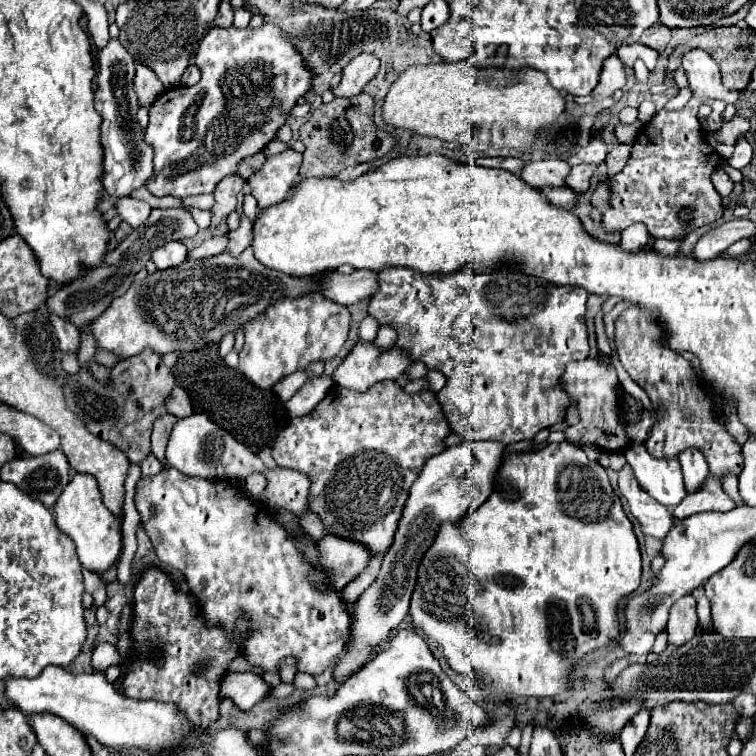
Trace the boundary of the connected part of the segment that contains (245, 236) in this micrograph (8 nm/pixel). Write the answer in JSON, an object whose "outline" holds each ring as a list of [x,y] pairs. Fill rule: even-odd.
{"outline":[[[237,207],[237,213],[239,213],[239,229],[229,233],[229,243],[227,243],[227,251],[235,255],[239,255],[251,243],[251,219],[245,217],[241,207]]]}

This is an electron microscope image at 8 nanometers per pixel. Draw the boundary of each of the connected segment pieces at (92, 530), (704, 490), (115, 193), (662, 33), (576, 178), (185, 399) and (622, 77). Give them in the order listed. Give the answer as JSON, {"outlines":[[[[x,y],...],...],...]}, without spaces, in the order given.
{"outlines":[[[[77,473],[59,495],[53,507],[53,515],[59,531],[75,543],[83,569],[89,569],[93,573],[105,573],[111,569],[121,553],[121,519],[111,515],[103,505],[95,477]]],[[[709,475],[699,491],[687,495],[673,509],[673,515],[675,515],[675,519],[687,519],[687,517],[691,517],[695,513],[703,513],[703,511],[731,511],[735,507],[737,507],[735,501],[723,491],[721,479]]],[[[111,39],[97,53],[97,91],[95,91],[95,109],[103,117],[101,125],[101,145],[105,151],[103,169],[105,169],[105,189],[107,189],[107,205],[115,207],[115,201],[121,197],[129,197],[133,191],[147,185],[153,175],[153,147],[145,141],[145,131],[137,121],[137,93],[133,89],[135,61],[125,51],[125,47]]],[[[657,23],[657,25],[649,27],[649,29],[643,33],[643,37],[641,37],[641,43],[649,45],[651,49],[655,49],[655,51],[659,51],[659,53],[665,51],[665,45],[667,45],[669,41],[671,41],[671,29],[665,27],[663,23]]],[[[589,163],[589,165],[577,165],[577,167],[571,169],[571,173],[567,177],[567,185],[571,189],[575,189],[577,193],[585,193],[587,187],[589,187],[591,177],[597,175],[597,171],[599,171],[599,165],[593,165],[593,163]]],[[[175,387],[173,389],[171,397],[167,399],[167,411],[169,413],[175,413],[177,419],[183,419],[183,417],[187,417],[187,415],[193,413],[191,399],[189,399],[189,395],[187,395],[185,389],[181,389],[181,387]]],[[[611,55],[603,63],[599,85],[591,91],[591,97],[593,99],[609,99],[617,89],[623,89],[625,83],[627,83],[627,75],[625,75],[623,63],[619,61],[617,55]]]]}

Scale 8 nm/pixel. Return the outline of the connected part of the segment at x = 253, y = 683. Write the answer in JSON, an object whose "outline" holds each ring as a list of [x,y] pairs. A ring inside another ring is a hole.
{"outline":[[[225,673],[219,681],[219,695],[247,711],[267,697],[269,685],[257,673]]]}

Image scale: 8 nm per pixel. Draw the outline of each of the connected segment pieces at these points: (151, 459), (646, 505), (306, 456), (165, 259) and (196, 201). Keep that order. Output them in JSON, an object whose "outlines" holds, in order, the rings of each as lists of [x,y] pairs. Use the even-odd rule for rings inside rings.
{"outlines":[[[[151,453],[143,463],[141,463],[141,477],[143,479],[149,479],[149,477],[155,477],[161,473],[161,463],[155,459],[155,455]]],[[[629,465],[619,471],[619,489],[629,503],[633,517],[641,523],[643,533],[657,539],[665,539],[673,525],[673,515],[665,505],[659,505],[659,501],[655,501],[645,489],[641,489]]],[[[381,381],[381,383],[375,383],[373,387],[369,387],[367,391],[351,391],[351,389],[345,389],[345,387],[333,387],[327,397],[305,417],[293,417],[291,423],[287,425],[287,429],[283,429],[283,433],[279,433],[279,437],[275,439],[275,445],[273,445],[273,459],[277,461],[279,467],[289,467],[289,469],[297,469],[305,475],[309,475],[311,479],[311,495],[309,495],[309,503],[311,503],[311,511],[317,513],[321,517],[321,521],[327,525],[327,529],[333,533],[333,535],[339,535],[339,537],[345,537],[345,539],[353,539],[353,541],[359,541],[363,545],[367,545],[371,549],[371,553],[383,553],[391,547],[393,539],[395,539],[395,533],[397,533],[397,527],[399,527],[399,519],[401,519],[401,513],[403,513],[403,507],[409,499],[409,489],[411,485],[415,483],[415,479],[419,477],[425,461],[441,451],[447,449],[445,445],[445,439],[447,435],[451,433],[449,425],[447,425],[447,419],[443,417],[443,411],[439,409],[439,403],[435,399],[435,393],[433,391],[421,391],[421,393],[405,393],[403,387],[399,387],[395,381]]],[[[179,241],[167,243],[159,249],[155,249],[155,253],[151,253],[151,259],[157,269],[169,269],[169,267],[181,265],[185,261],[185,257],[187,257],[187,247]]],[[[199,195],[199,197],[191,197],[191,199],[183,199],[183,203],[187,207],[197,207],[197,209],[211,209],[215,205],[215,197],[213,195]]]]}

